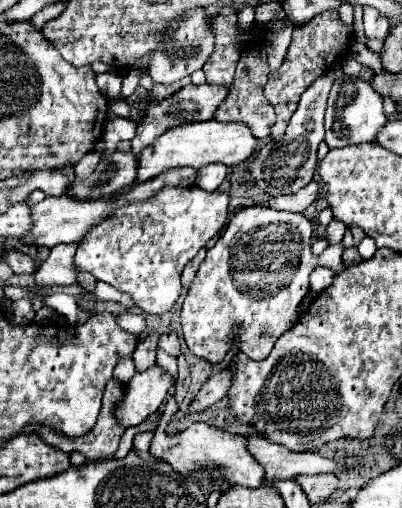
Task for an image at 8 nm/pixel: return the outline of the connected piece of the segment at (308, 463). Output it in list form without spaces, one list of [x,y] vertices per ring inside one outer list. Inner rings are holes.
[[[260,434],[246,436],[246,440],[248,440],[248,452],[264,468],[264,478],[268,482],[288,480],[288,478],[294,478],[298,474],[336,472],[344,464],[348,464],[352,468],[360,462],[358,458],[330,460],[330,458],[324,458],[324,456],[312,454],[312,452],[292,452],[284,446],[278,446],[276,442],[262,438]]]

